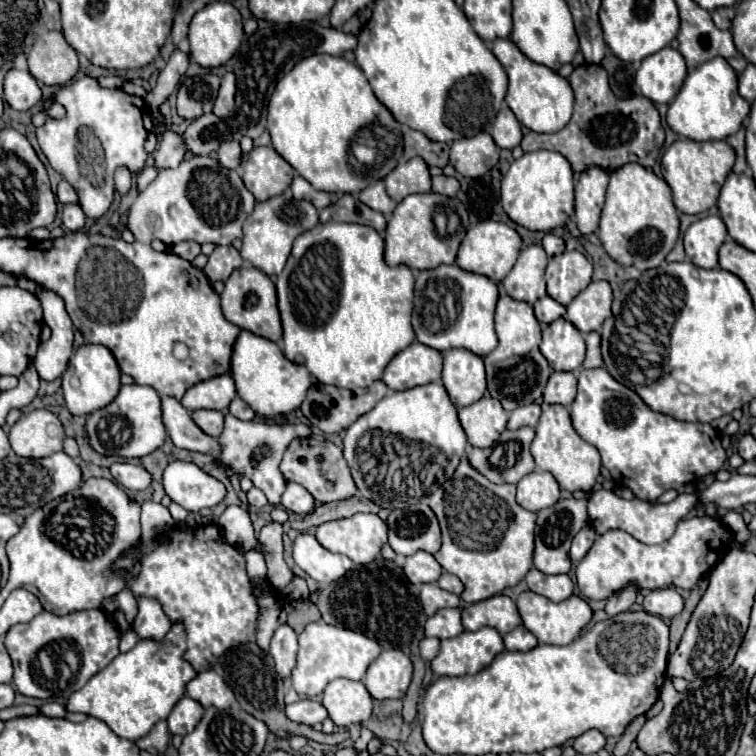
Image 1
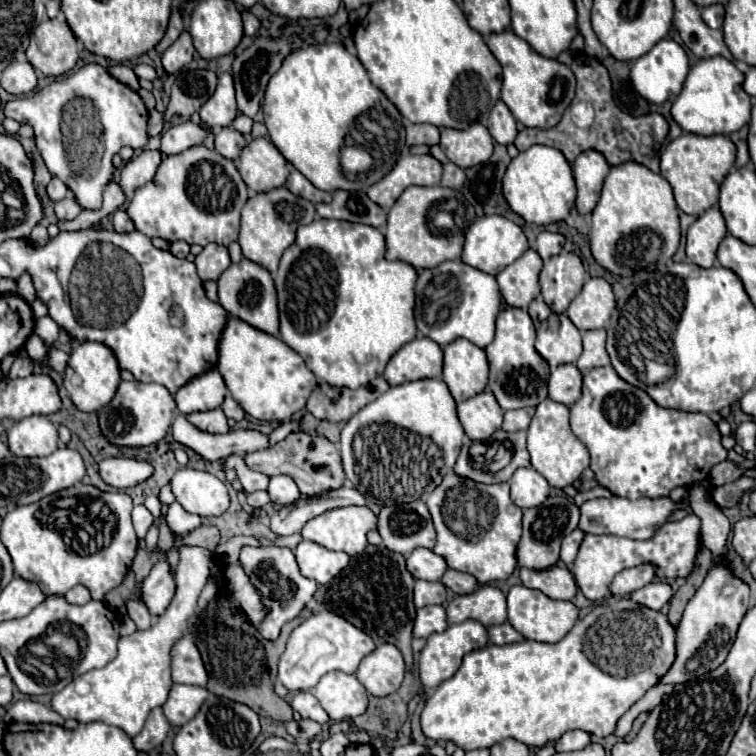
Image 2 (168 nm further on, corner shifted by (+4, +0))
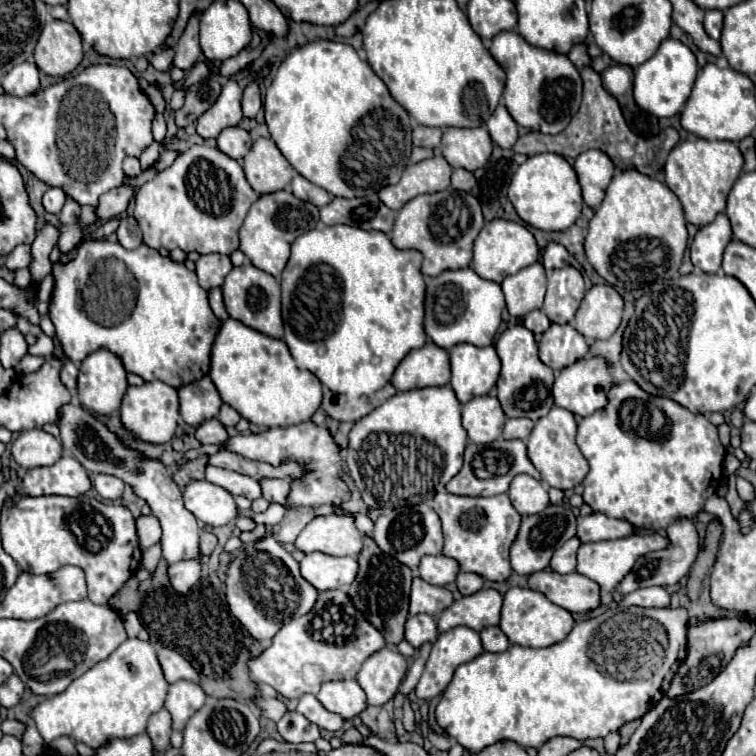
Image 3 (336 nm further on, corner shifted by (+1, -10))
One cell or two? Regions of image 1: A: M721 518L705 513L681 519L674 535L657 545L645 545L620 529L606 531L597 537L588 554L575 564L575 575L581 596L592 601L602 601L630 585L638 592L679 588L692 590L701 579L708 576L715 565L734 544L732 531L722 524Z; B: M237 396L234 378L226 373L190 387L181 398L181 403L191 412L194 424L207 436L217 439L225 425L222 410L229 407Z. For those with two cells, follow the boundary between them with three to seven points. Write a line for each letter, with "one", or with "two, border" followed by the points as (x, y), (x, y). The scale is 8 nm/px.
A: one
B: two, border (191, 412), (199, 408), (215, 409), (221, 412)

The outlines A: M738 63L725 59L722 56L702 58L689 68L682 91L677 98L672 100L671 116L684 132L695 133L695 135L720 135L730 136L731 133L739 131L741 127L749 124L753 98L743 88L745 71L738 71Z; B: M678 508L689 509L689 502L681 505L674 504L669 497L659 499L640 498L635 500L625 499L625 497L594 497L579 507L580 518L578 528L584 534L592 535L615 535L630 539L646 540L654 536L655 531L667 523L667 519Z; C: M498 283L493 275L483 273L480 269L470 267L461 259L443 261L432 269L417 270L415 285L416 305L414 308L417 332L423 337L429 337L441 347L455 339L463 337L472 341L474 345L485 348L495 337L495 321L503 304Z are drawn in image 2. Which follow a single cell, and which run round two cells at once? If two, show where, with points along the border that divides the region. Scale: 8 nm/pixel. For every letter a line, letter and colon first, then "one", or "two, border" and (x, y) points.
A: one
B: one
C: one

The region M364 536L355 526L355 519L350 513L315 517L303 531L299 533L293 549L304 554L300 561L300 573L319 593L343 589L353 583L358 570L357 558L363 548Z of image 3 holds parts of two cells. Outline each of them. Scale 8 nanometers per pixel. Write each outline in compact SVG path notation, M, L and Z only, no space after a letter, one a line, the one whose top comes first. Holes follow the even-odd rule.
M334 512L315 517L299 533L292 547L303 554L320 552L335 557L358 558L364 538L355 526L353 515Z
M326 553L304 554L300 573L319 593L343 589L356 579L358 561L355 557L335 557Z

